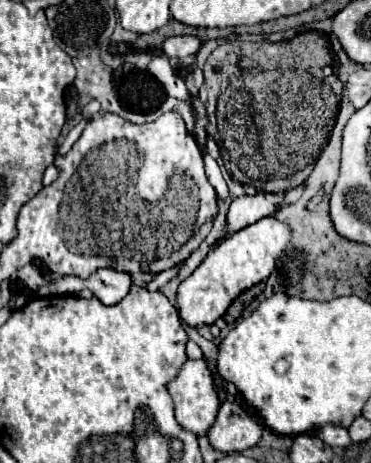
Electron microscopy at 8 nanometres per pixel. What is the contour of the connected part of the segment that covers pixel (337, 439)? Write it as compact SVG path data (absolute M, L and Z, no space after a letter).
M326 425L324 429L320 429L318 433L316 433L316 437L318 439L322 439L326 445L330 445L330 447L350 447L352 445L352 441L350 441L350 435L348 435L348 431L344 429L344 427L334 427L334 425Z

